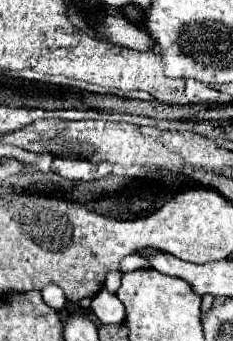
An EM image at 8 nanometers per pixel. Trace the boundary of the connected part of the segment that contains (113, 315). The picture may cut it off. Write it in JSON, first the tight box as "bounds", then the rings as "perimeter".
{"bounds":[91,288,125,324],"perimeter":[[[103,288],[99,294],[93,296],[93,300],[91,300],[91,312],[101,320],[101,324],[113,324],[113,322],[119,324],[119,322],[125,320],[123,304],[107,288]]]}

